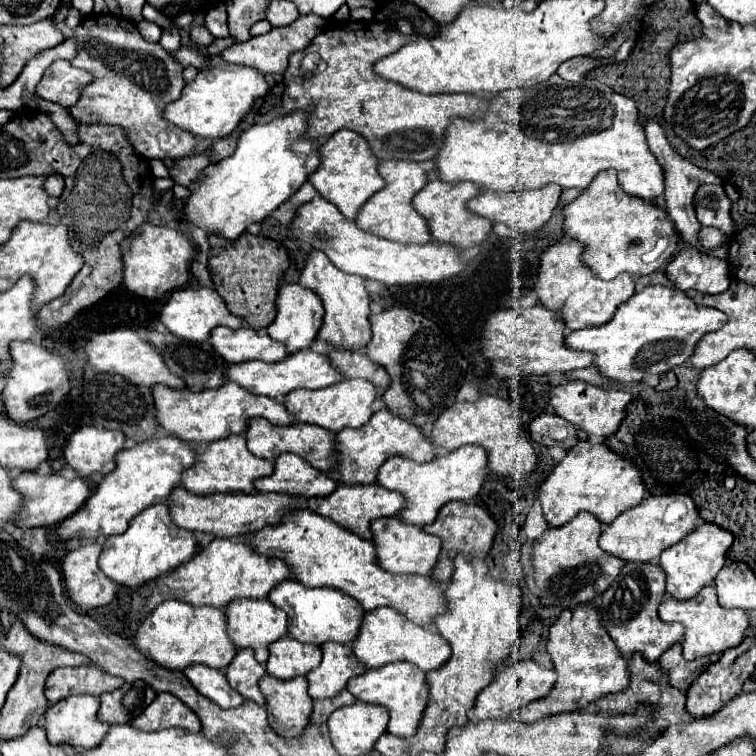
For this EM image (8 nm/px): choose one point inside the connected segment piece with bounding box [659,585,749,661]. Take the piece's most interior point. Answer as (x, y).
(709, 628)

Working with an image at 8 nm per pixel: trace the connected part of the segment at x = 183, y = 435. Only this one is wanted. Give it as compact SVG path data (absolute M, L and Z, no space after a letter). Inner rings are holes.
M223 383L217 389L205 389L201 393L191 393L189 389L169 389L165 385L153 385L153 403L155 403L155 417L157 425L173 437L179 437L183 441L219 441L229 435L243 433L247 427L247 421L251 417L263 417L273 425L289 425L293 423L293 417L287 413L283 403L277 403L271 397L257 397L249 391L245 391L237 383Z

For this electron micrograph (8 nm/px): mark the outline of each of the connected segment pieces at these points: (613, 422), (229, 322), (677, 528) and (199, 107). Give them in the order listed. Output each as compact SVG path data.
M569 381L567 385L559 385L549 391L549 405L553 407L553 413L567 419L575 429L587 431L595 439L609 437L617 431L621 419L625 417L625 407L629 401L631 395L627 391L615 391L615 389L605 391L583 381Z
M202 284L197 287L175 289L161 311L161 321L173 335L181 339L189 339L189 341L207 341L211 329L217 325L225 325L231 329L239 329L243 325L239 317L229 313L229 309L225 307L225 301L219 297L214 287Z
M649 495L637 507L621 513L599 537L599 547L625 563L655 563L663 549L679 543L691 533L701 519L697 519L697 507L689 495Z
M219 61L213 67L199 71L197 77L183 87L181 97L165 107L163 117L197 137L221 139L237 129L241 119L251 111L255 99L265 97L267 89L269 85L265 83L265 75L257 69Z

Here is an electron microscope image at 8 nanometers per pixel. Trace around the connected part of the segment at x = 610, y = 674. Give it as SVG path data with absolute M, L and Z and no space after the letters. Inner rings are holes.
M589 605L573 607L561 613L561 617L555 621L555 625L549 629L547 637L547 653L551 655L551 661L555 665L557 683L545 699L533 701L519 711L515 711L509 719L517 725L529 725L535 723L547 715L561 715L561 713L575 713L581 709L587 709L593 701L621 693L629 687L629 675L627 675L627 663L629 659L623 657L615 643L601 631L597 609L591 609Z

